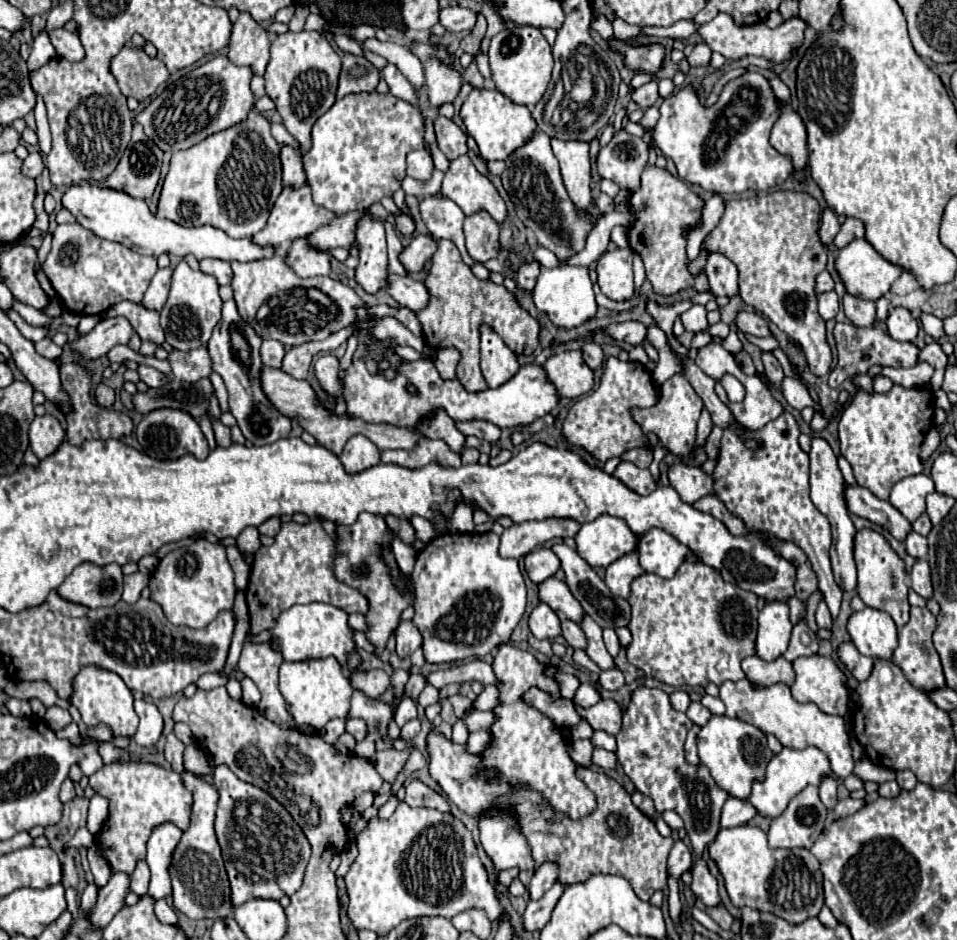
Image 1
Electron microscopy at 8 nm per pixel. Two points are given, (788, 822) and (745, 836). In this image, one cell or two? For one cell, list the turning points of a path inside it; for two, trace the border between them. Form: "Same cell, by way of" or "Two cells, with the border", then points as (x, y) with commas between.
Two cells, with the border (768, 834), (768, 842), (773, 849), (805, 848), (810, 850)

